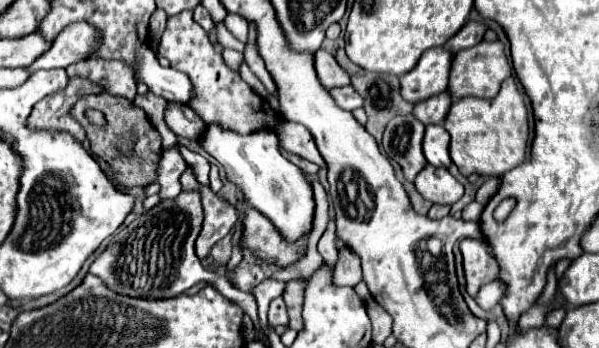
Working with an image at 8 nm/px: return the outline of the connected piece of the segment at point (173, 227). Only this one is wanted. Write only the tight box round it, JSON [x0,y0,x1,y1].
[89,192,221,300]

